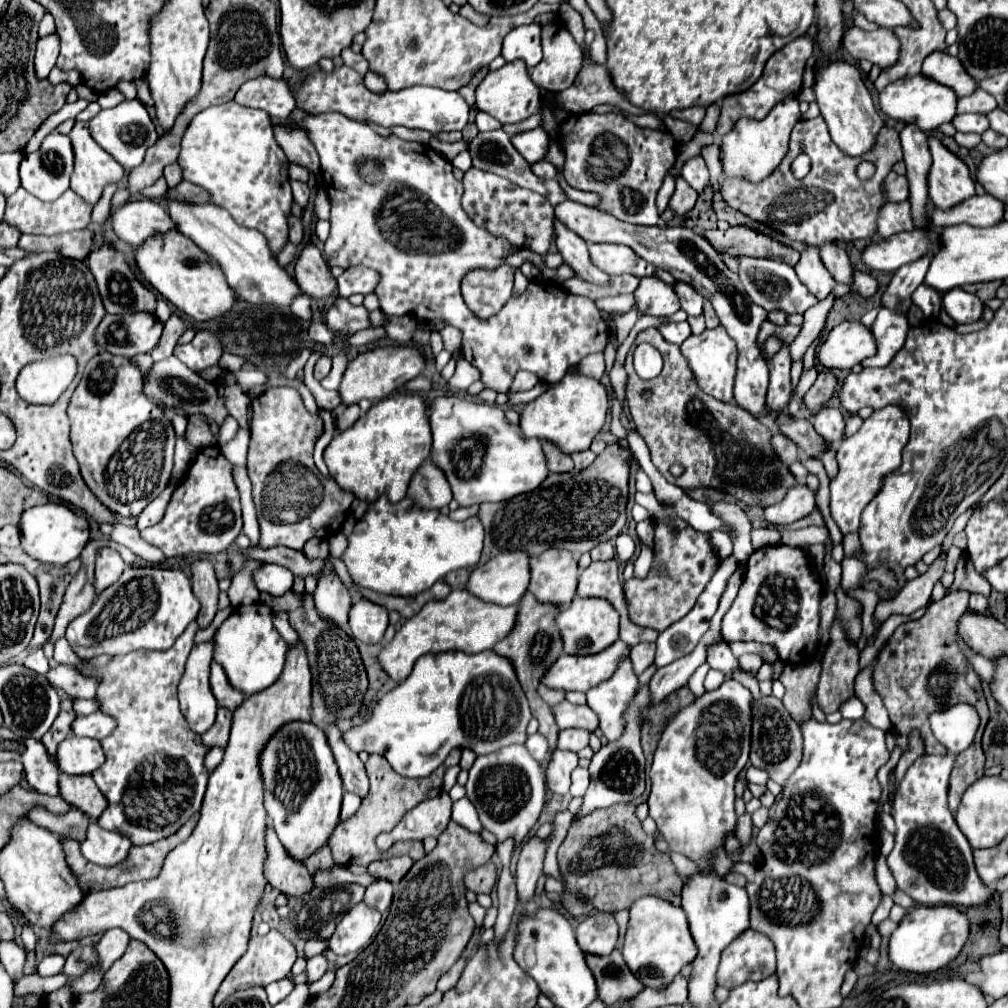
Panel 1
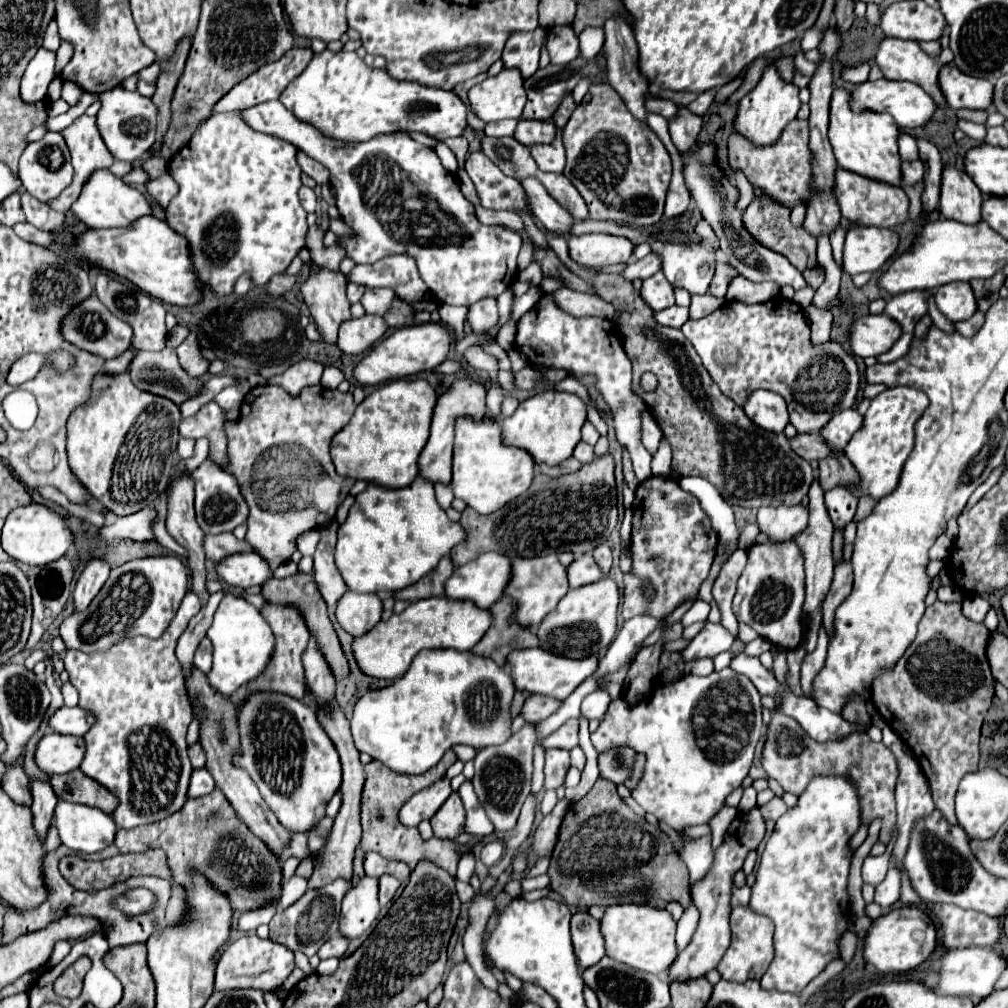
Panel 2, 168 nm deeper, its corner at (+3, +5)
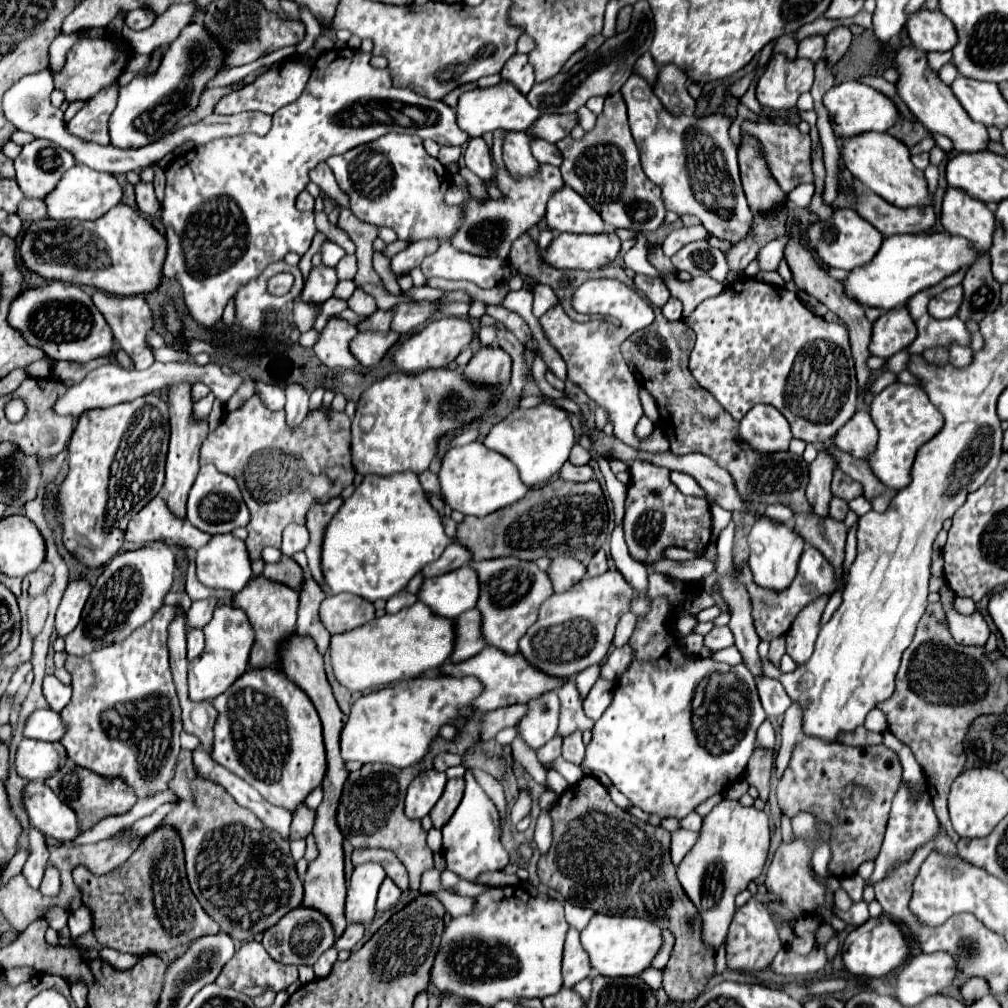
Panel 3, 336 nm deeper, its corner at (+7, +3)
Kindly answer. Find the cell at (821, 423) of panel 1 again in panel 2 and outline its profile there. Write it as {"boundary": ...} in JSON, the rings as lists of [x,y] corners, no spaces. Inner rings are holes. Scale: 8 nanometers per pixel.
{"boundary":[[[849,408],[849,410],[843,410],[841,414],[835,414],[823,428],[821,428],[821,436],[835,448],[845,448],[847,442],[851,440],[851,436],[861,428],[863,424],[863,416]]]}

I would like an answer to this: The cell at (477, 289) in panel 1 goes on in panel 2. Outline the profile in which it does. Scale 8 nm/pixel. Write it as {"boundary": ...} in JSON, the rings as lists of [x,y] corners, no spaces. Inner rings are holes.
{"boundary":[[[481,298],[469,306],[467,324],[473,332],[485,332],[487,328],[495,326],[497,322],[497,300],[495,298]]]}

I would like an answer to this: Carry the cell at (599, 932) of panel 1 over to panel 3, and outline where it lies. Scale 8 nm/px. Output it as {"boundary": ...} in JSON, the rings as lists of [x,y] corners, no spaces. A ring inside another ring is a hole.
{"boundary":[[[571,928],[567,932],[563,950],[563,988],[573,988],[577,982],[587,978],[589,972],[591,972],[589,956],[579,942],[579,932]]]}

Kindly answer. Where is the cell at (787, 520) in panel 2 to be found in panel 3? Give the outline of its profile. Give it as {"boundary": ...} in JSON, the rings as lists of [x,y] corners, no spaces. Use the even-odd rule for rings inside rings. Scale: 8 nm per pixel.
{"boundary":[[[757,520],[751,534],[749,534],[749,548],[751,548],[751,556],[749,556],[749,568],[753,574],[753,582],[761,588],[769,588],[769,590],[785,590],[789,588],[789,584],[793,582],[795,574],[797,574],[797,564],[801,558],[801,552],[805,548],[805,540],[789,526],[785,524],[773,524],[771,520]]]}

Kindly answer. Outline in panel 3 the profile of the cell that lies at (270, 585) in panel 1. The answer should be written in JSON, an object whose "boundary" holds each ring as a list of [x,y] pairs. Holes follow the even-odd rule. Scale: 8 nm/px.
{"boundary":[[[231,532],[211,536],[209,544],[195,552],[195,568],[203,586],[231,590],[233,594],[243,590],[251,578],[251,560],[245,542]]]}

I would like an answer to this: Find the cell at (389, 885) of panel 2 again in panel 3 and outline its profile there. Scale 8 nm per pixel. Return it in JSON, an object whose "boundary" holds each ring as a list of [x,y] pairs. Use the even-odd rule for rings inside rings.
{"boundary":[[[385,878],[379,890],[379,898],[377,898],[377,912],[385,912],[393,904],[397,904],[399,898],[401,898],[401,890],[397,888],[397,884],[391,878]]]}

